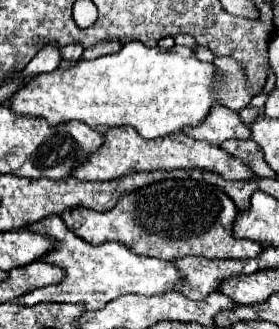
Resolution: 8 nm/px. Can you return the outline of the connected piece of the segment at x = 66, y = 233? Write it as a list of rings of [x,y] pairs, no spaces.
[[[61,216],[45,218],[45,222],[37,222],[37,226],[25,226],[25,230],[37,230],[37,234],[49,234],[51,238],[57,238],[57,242],[61,242],[61,250],[53,250],[49,258],[41,260],[65,270],[65,278],[59,284],[51,284],[45,288],[37,288],[29,294],[23,294],[17,300],[17,304],[21,306],[33,306],[39,302],[83,302],[85,310],[101,310],[107,302],[123,294],[153,296],[171,290],[181,280],[179,270],[171,262],[139,256],[131,252],[127,246],[121,246],[119,242],[105,242],[99,246],[87,244],[65,226]]]

